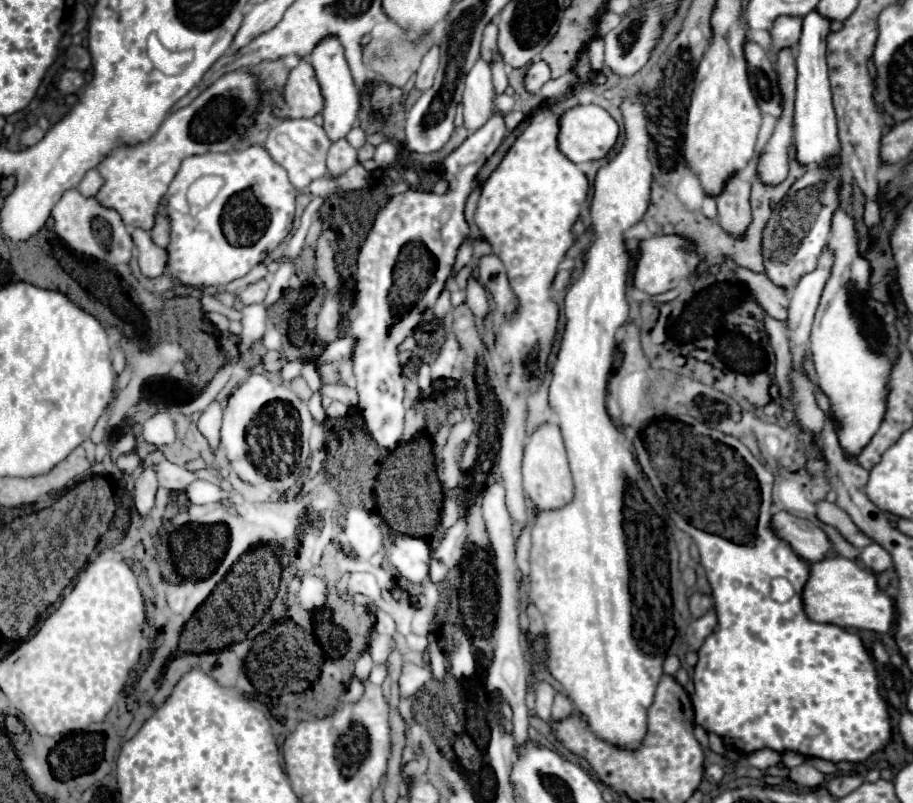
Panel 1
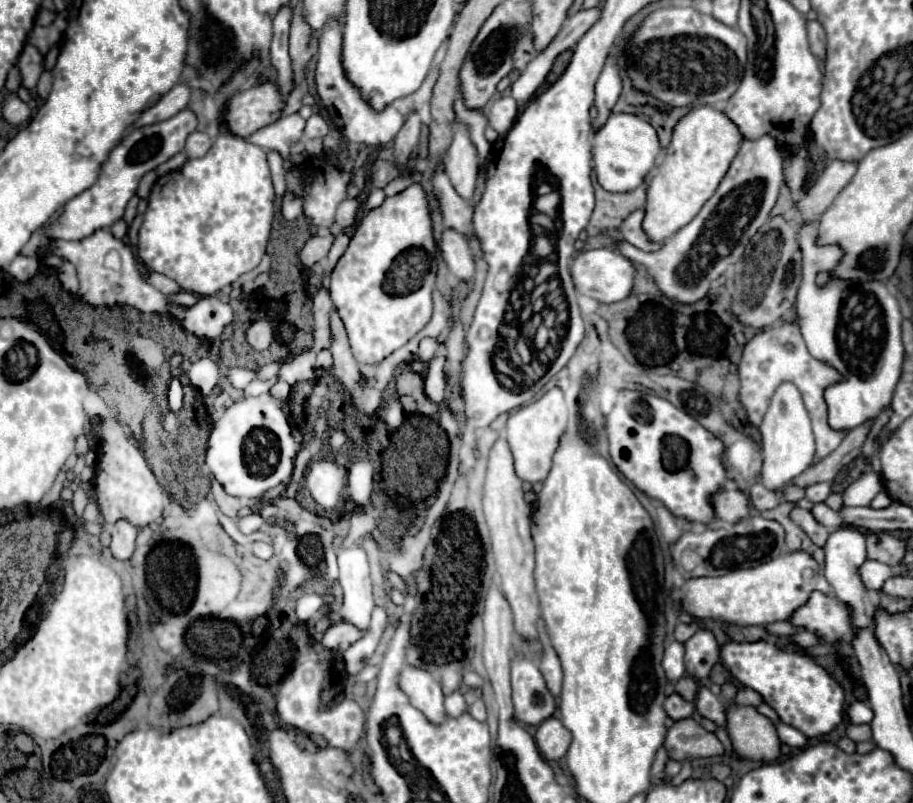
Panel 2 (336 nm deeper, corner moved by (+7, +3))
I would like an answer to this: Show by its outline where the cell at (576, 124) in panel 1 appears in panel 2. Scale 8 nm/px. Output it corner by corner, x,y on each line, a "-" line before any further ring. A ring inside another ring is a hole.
611,114
593,138
593,160
599,184
609,192
629,192
645,182
661,152
655,128
635,114

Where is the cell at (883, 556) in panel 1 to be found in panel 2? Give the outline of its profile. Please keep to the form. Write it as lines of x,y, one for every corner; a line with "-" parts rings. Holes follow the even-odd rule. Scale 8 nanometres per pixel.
865,560
861,566
861,580
865,582
865,590
869,590
871,594
879,592
883,582
893,574
895,572
887,564
877,562
877,560

